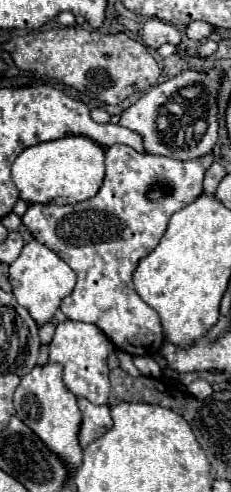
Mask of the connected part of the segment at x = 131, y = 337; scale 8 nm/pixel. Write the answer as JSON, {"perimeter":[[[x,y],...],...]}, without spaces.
{"perimeter":[[[115,144],[105,150],[105,178],[99,192],[85,202],[71,206],[57,204],[31,204],[23,216],[23,224],[35,240],[47,244],[57,252],[77,274],[75,290],[61,302],[61,312],[79,322],[91,322],[107,334],[107,338],[123,352],[131,356],[153,356],[163,346],[163,328],[157,312],[147,306],[133,288],[133,270],[137,262],[145,258],[165,234],[169,218],[201,196],[205,170],[213,164],[213,154],[195,160],[173,160],[165,156],[151,156],[135,152],[131,146]]]}

